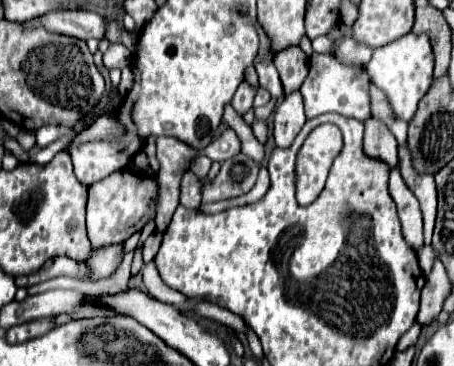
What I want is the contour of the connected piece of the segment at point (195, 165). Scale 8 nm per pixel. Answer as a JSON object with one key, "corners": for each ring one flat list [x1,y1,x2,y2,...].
{"corners":[[205,155,195,157,195,159,191,161,191,171,193,171,199,179,203,179,203,177,209,173,209,169,211,169,211,159,205,157]]}

